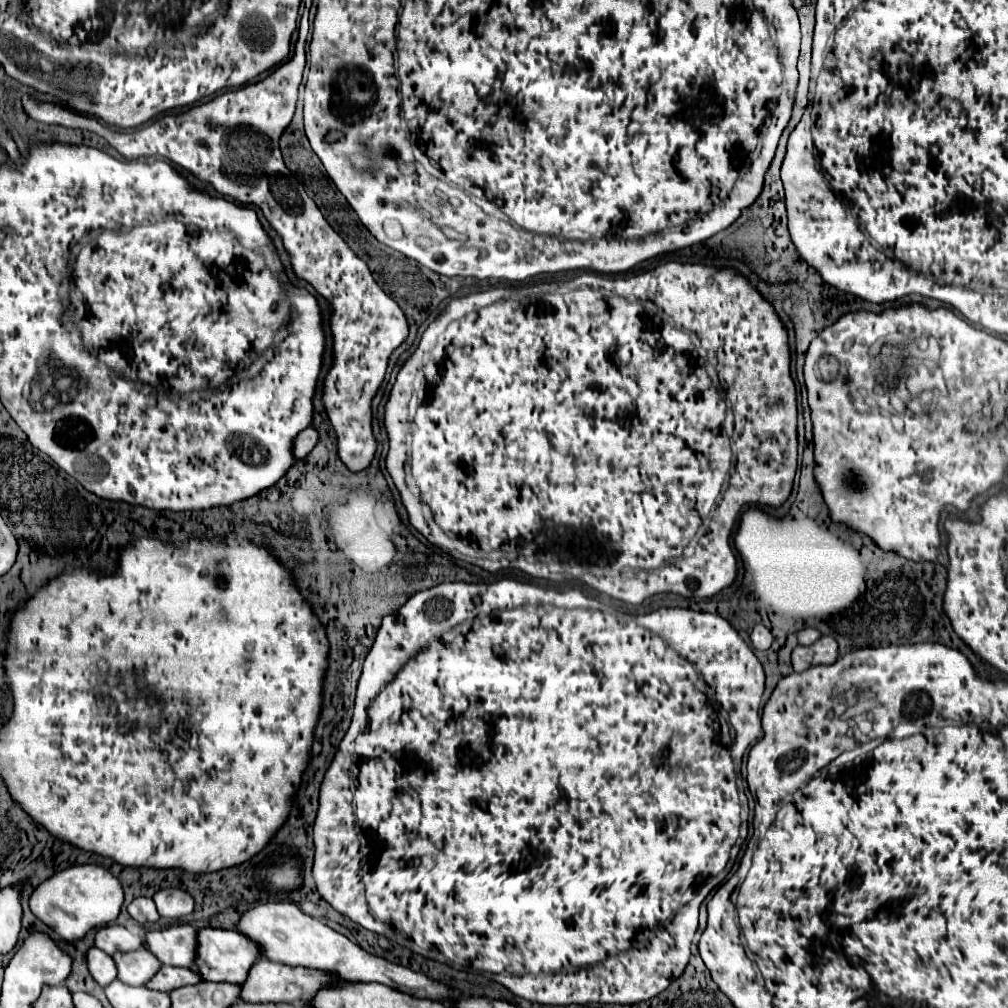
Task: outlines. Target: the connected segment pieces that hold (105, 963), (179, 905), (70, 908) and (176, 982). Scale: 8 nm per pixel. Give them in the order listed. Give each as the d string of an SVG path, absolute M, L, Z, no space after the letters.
M93 947L87 955L87 963L89 963L89 971L91 971L93 979L101 987L107 987L113 979L117 979L117 965L115 965L113 957L105 955L101 949Z
M175 887L157 891L153 899L155 899L159 915L161 917L173 917L173 919L189 915L193 911L193 905L195 905L193 897L187 891L175 889Z
M77 865L55 873L51 879L41 883L31 899L31 911L63 939L81 939L89 929L113 923L123 905L121 881L101 865Z
M161 967L161 971L157 975L153 975L153 979L147 983L149 989L153 991L173 991L185 985L195 985L201 983L201 975L199 971L193 969L185 969L185 967Z

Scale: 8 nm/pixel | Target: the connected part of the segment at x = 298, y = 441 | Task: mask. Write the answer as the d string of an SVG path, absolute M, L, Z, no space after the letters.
M305 429L293 439L291 453L295 459L303 459L315 445L317 445L317 433L313 429Z

